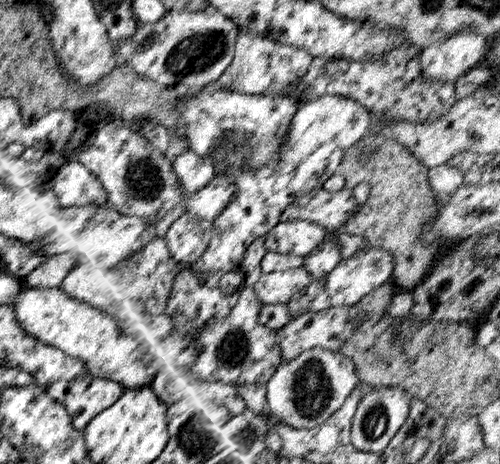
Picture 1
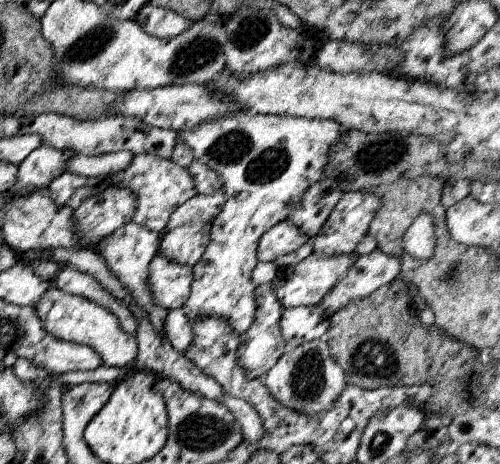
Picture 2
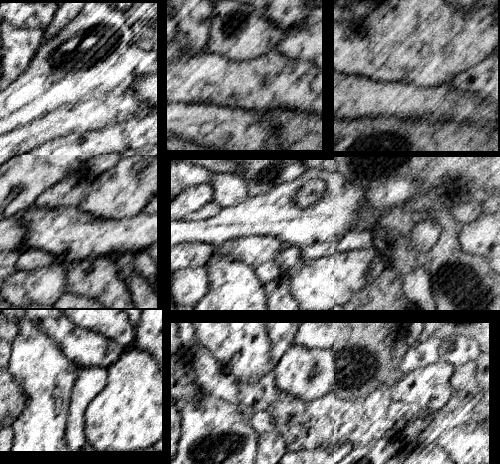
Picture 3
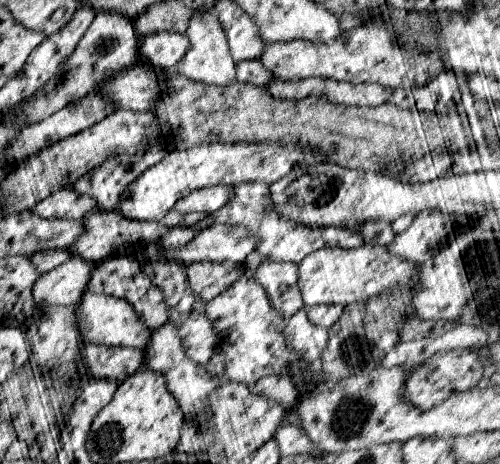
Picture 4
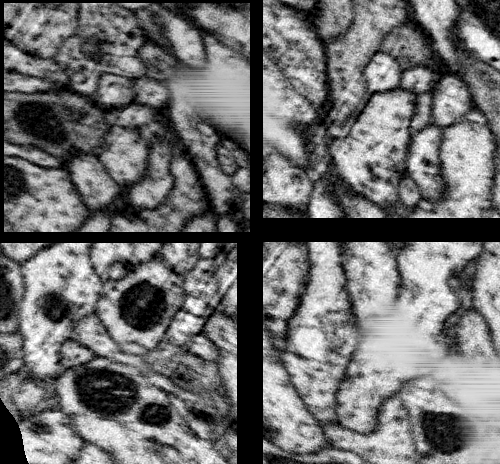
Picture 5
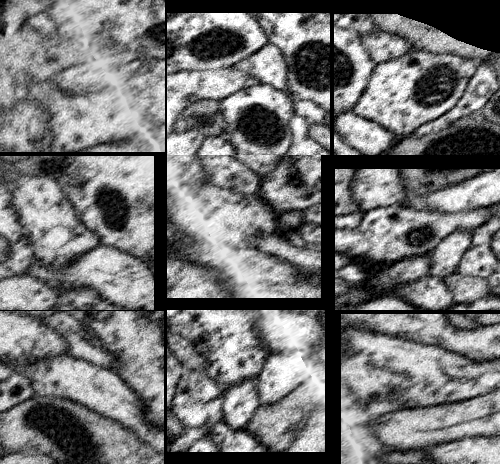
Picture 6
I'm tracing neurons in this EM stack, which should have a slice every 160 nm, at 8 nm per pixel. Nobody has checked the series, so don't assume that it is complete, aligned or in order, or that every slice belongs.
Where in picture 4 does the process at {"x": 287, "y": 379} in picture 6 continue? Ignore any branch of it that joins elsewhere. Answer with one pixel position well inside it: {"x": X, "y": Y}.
{"x": 161, "y": 51}

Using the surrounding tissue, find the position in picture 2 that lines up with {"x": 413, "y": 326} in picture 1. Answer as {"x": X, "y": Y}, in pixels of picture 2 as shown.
{"x": 416, "y": 331}

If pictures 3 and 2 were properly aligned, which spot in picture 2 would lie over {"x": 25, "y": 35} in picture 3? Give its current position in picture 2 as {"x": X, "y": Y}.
{"x": 35, "y": 32}

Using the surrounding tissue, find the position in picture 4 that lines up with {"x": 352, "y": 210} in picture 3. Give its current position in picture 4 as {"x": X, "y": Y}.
{"x": 352, "y": 208}

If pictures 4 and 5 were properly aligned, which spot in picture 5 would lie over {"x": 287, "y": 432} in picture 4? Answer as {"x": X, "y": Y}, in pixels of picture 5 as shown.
{"x": 72, "y": 354}

